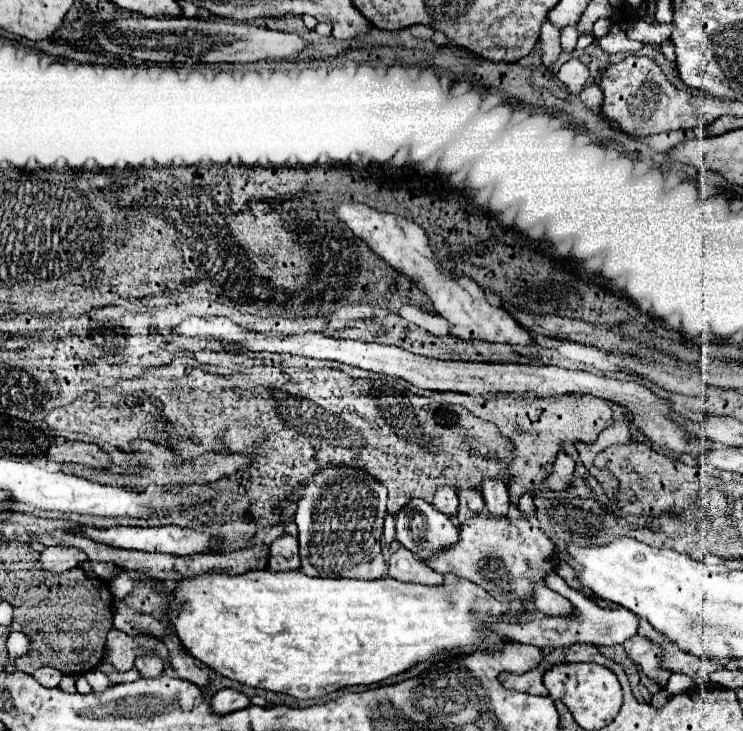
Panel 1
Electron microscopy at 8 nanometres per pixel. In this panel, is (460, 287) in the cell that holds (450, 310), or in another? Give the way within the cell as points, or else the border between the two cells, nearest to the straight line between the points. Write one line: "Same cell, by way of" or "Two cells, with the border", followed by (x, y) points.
Same cell, by way of (454, 299)

